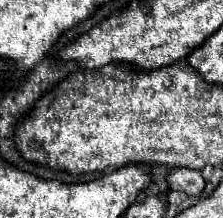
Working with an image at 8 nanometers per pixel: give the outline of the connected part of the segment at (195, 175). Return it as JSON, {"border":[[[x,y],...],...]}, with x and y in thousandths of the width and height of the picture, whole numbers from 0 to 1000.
{"border":[[[771,775],[753,803],[753,839],[771,876],[825,876],[834,894],[897,894],[915,876],[915,812],[888,775]]]}

